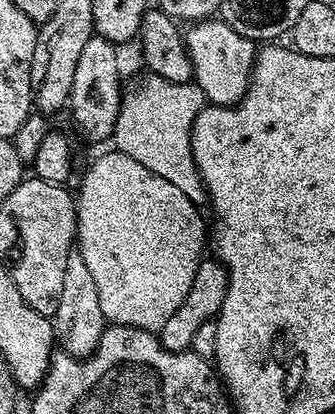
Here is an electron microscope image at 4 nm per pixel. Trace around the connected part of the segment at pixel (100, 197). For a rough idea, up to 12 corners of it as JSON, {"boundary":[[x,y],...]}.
{"boundary":[[132,155],[76,188],[112,325],[157,331],[208,245],[203,210]]}

